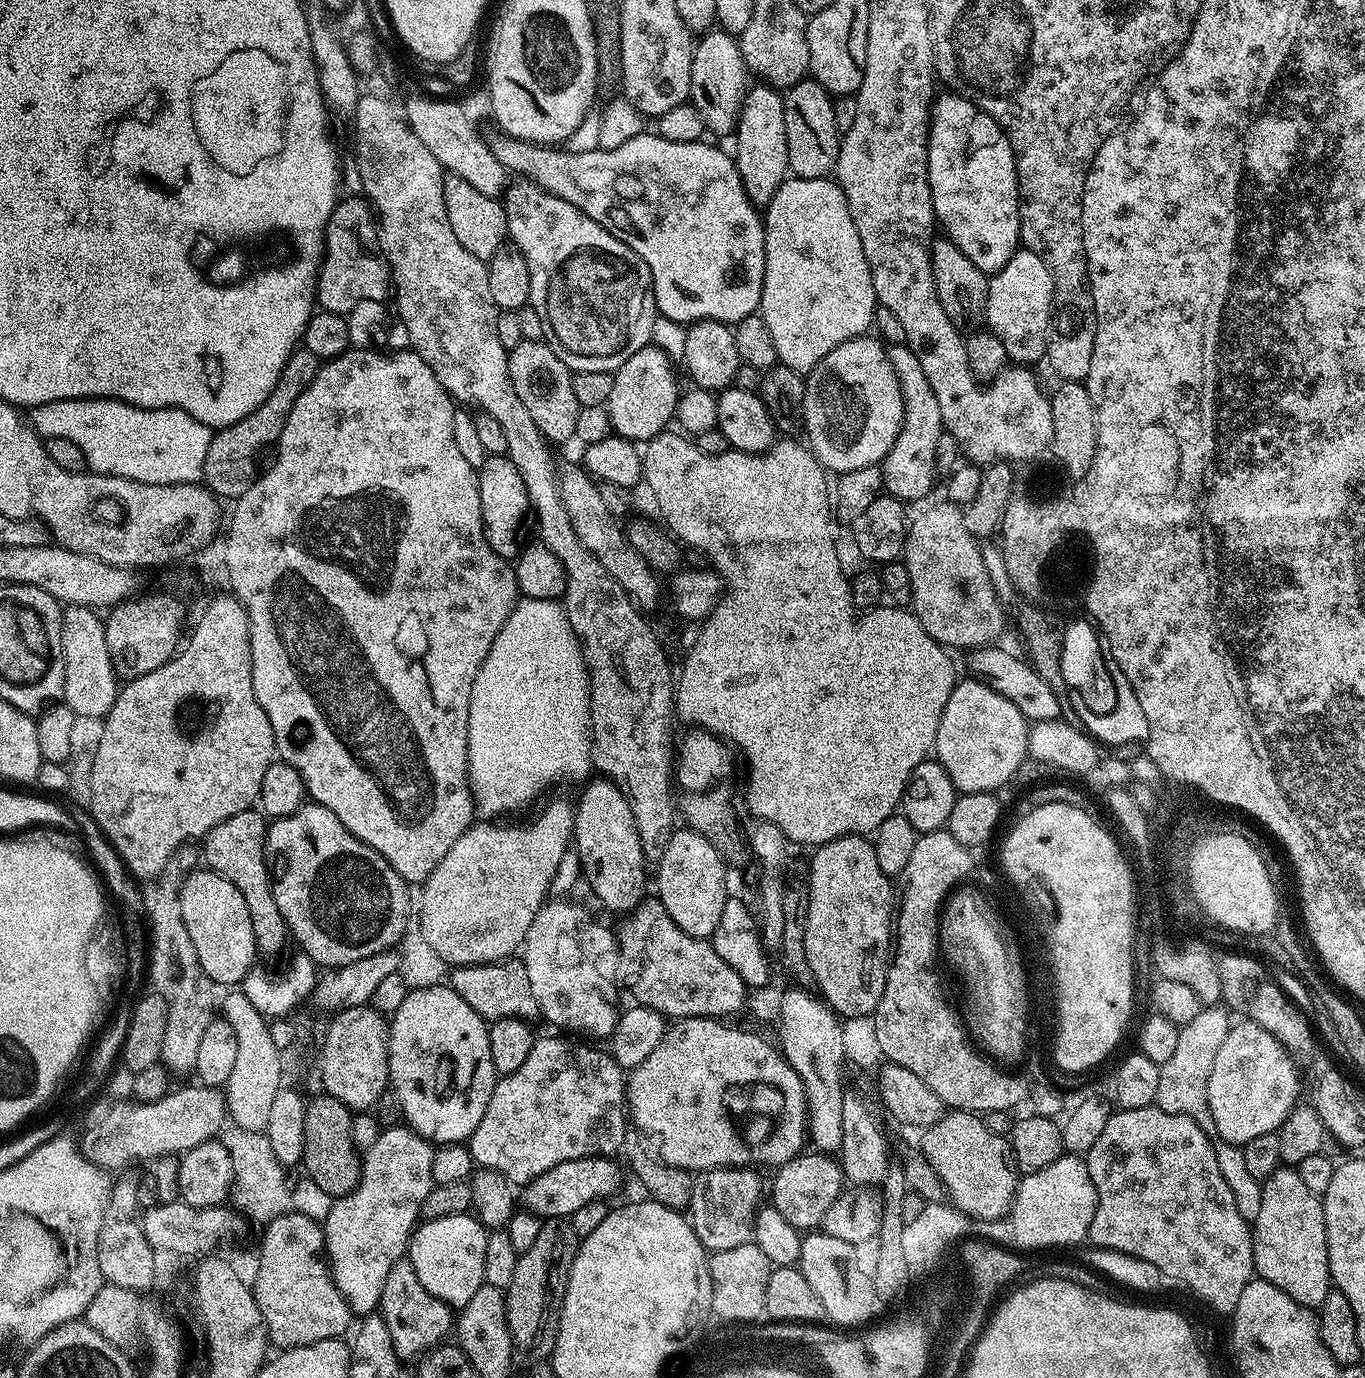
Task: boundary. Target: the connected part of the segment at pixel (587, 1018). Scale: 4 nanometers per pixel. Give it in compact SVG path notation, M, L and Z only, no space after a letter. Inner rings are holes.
M568 900L547 901L535 915L522 945L522 962L526 966L531 993L534 994L539 1015L550 1023L568 1030L584 1032L594 1038L611 1037L618 1023L618 990L620 991L619 939L611 930L600 924L584 906Z

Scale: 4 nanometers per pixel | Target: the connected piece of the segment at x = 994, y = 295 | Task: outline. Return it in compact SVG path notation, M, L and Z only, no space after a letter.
M1018 250L1002 266L1002 270L991 273L988 282L987 327L1006 346L1009 361L1016 366L1032 366L1035 360L1043 361L1048 350L1048 325L1052 322L1054 307L1054 282L1050 270L1038 254Z

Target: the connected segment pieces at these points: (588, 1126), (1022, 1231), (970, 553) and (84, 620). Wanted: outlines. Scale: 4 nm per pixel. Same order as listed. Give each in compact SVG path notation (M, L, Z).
M560 1036L533 1039L530 1055L518 1070L497 1079L486 1114L472 1131L470 1151L480 1168L498 1170L517 1186L529 1184L546 1170L562 1162L587 1156L611 1157L624 1147L626 1127L626 1072L607 1051L591 1048L591 1043L575 1044Z
M1083 1155L1060 1156L1050 1166L1037 1172L1030 1172L1019 1177L1016 1195L1012 1198L1010 1217L1012 1216L1012 1236L1016 1239L1015 1247L1022 1248L1064 1248L1067 1244L1080 1244L1088 1240L1090 1222L1096 1209L1096 1191L1090 1178L1088 1161Z
M949 502L928 508L917 520L908 525L908 535L904 541L902 562L910 574L912 587L911 611L922 622L926 634L949 650L968 648L975 650L995 645L1004 632L1005 605L1000 602L989 574L989 561L980 553L977 537L966 530L964 513L957 505Z
M73 604L63 609L60 618L62 630L62 658L64 659L63 703L75 716L99 720L114 706L118 691L118 673L112 664L112 655L106 646L106 630L101 613L95 608Z

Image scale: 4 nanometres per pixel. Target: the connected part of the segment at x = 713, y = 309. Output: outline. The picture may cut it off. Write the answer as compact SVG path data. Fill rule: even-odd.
M645 130L639 136L622 142L622 146L590 153L571 153L567 150L556 152L560 150L552 146L546 146L543 152L540 152L540 145L537 144L534 148L524 148L524 160L520 160L520 164L524 164L524 168L528 168L528 178L531 178L531 181L536 183L539 188L570 202L578 210L582 210L582 214L586 214L591 220L601 224L606 231L614 234L614 238L618 238L623 244L630 246L630 250L634 250L634 254L642 257L652 275L656 311L661 317L683 326L697 324L700 320L717 320L734 326L742 318L753 315L760 306L762 282L764 281L764 221L757 205L753 204L751 198L744 192L735 159L729 153L727 156L722 149L715 148L714 145L708 143L699 140L670 142L659 134Z

